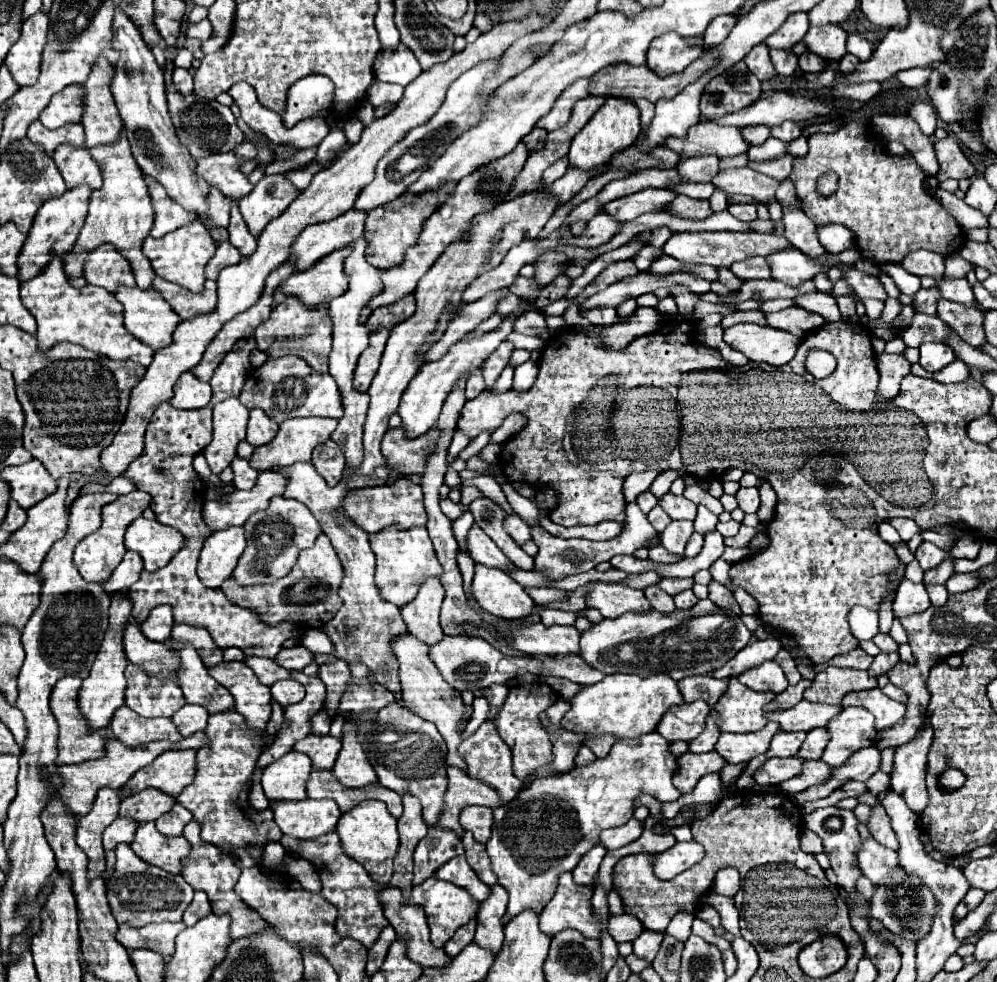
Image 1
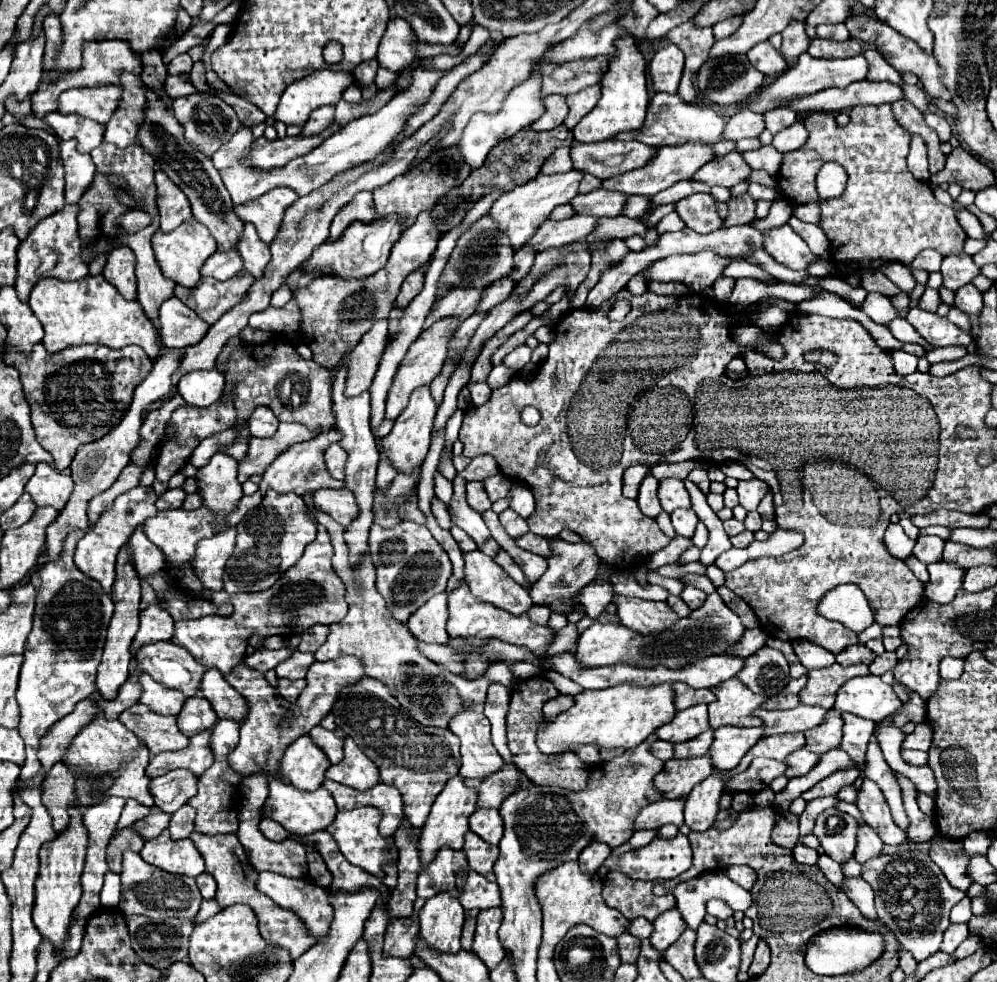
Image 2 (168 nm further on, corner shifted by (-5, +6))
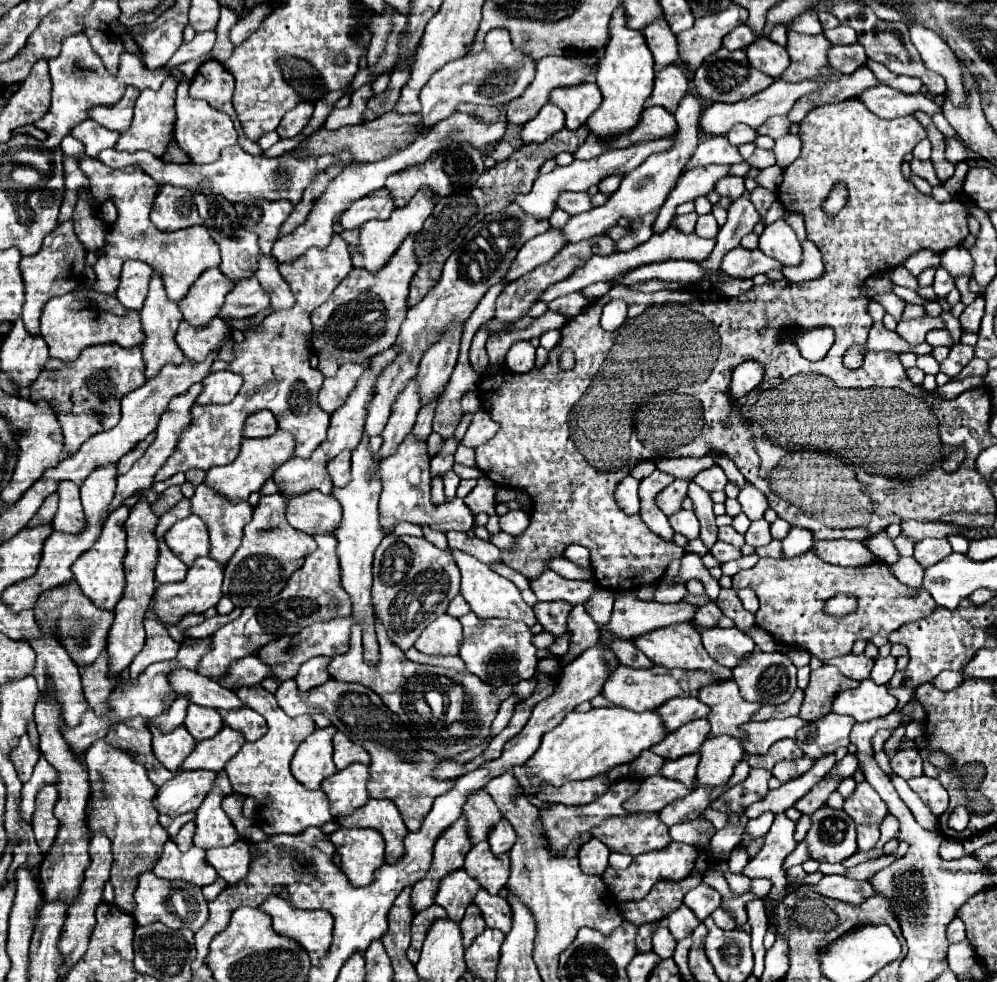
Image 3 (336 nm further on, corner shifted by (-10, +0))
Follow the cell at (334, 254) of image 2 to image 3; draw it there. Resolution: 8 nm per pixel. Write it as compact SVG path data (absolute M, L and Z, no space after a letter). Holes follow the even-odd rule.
M420 191L420 195L414 195L412 201L408 203L408 207L402 209L394 209L392 215L386 221L368 221L364 223L358 231L358 243L350 245L348 243L348 253L352 257L352 265L358 269L366 269L366 271L380 271L384 267L384 263L388 263L388 259L396 253L396 249L404 243L404 239L412 233L412 231L420 231L424 221L428 219L428 215L434 209L434 199L432 195L428 195L428 191Z

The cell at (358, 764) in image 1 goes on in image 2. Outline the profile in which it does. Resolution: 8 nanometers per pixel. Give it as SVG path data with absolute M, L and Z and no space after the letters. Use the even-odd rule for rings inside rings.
M347 737L345 759L337 765L331 765L325 773L325 779L365 791L371 789L371 785L379 783L379 769L375 767L375 763L371 763L369 757L365 757L357 743L351 741L351 737Z

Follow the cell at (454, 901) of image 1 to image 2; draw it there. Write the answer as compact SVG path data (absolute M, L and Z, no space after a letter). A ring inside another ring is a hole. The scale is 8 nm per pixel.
M439 893L427 899L425 907L419 911L421 923L421 939L427 947L457 953L461 949L461 927L465 919L465 909L461 907L459 899L451 897L449 893Z

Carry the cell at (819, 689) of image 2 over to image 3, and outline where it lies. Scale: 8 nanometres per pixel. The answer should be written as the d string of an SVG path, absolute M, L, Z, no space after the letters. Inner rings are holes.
M822 665L820 669L810 673L810 683L804 691L806 697L804 697L804 703L800 709L800 717L806 721L822 719L824 715L830 713L832 703L840 691L854 689L858 685L860 685L860 681L848 679L836 667Z

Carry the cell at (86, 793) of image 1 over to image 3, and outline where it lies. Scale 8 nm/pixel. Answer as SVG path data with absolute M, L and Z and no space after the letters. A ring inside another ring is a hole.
M56 785L42 787L36 799L36 815L32 817L32 827L34 827L34 835L36 835L36 841L42 853L48 853L60 829L60 823L54 817L56 801L58 801Z

